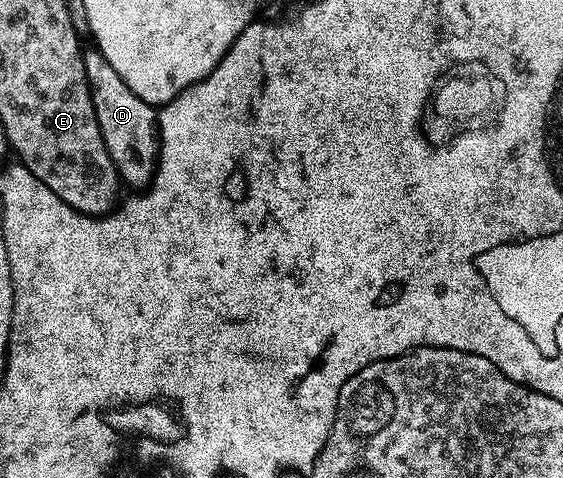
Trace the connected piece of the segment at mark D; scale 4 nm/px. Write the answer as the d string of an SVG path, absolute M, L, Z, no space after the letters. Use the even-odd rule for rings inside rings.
M90 47L82 54L84 75L88 75L88 87L92 103L96 107L96 123L100 123L100 135L104 135L104 147L112 155L123 186L131 185L131 190L141 191L154 179L158 170L158 146L160 144L160 126L155 106L144 103L120 75L116 75L112 63L104 59L97 47Z

